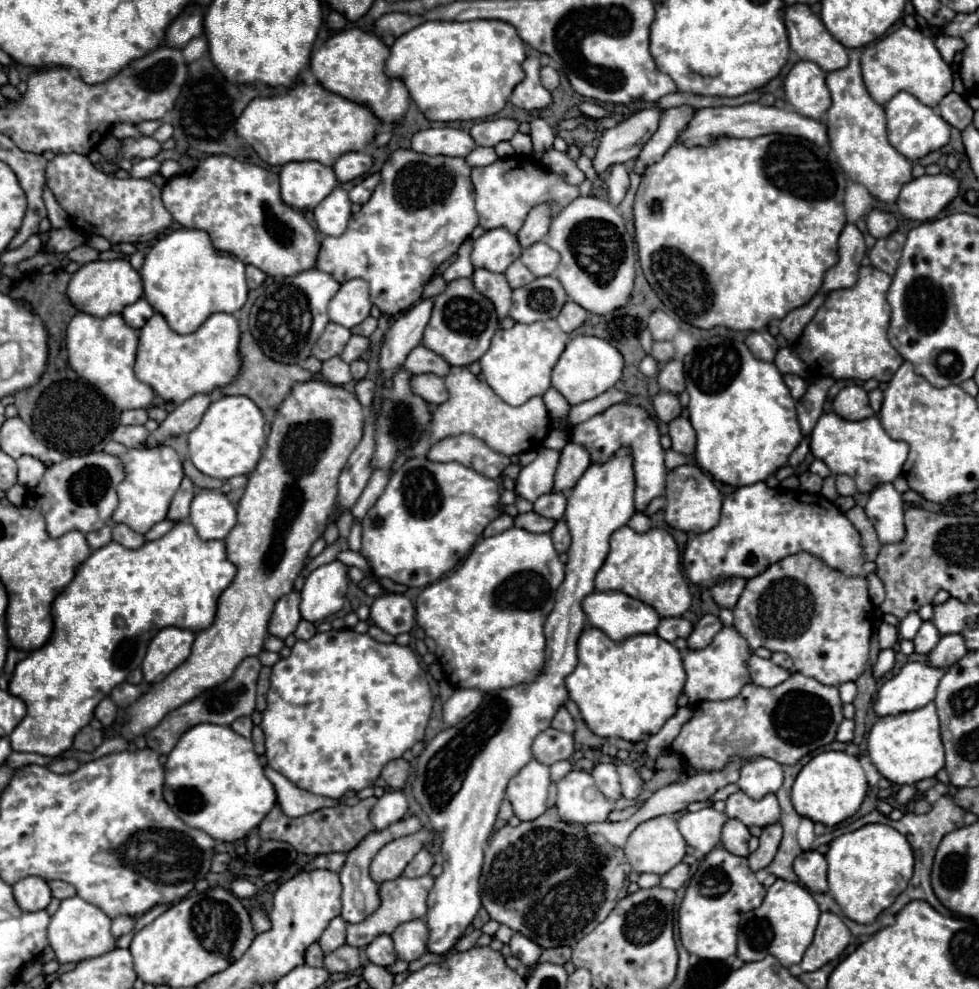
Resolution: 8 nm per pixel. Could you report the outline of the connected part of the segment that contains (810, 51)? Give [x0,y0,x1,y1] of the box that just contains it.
[784,5,848,73]

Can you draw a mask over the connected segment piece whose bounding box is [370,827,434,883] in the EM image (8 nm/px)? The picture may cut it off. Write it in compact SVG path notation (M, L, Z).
M424 827L422 831L414 835L406 835L386 843L370 863L370 877L376 883L384 883L384 881L392 881L400 877L404 867L410 863L410 859L422 847L426 847L426 843L430 843L432 837L434 837L434 831Z

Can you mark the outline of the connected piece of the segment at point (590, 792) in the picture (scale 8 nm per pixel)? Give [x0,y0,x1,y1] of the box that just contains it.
[556,771,612,823]

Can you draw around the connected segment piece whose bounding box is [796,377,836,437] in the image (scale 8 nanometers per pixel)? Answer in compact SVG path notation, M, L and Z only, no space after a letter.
M830 377L816 381L814 385L808 387L808 391L804 393L804 397L796 403L798 421L800 421L800 427L802 427L804 437L808 437L812 433L818 417L822 415L822 407L824 407L824 401L826 401L826 393L828 393L828 389L835 382L836 380Z

